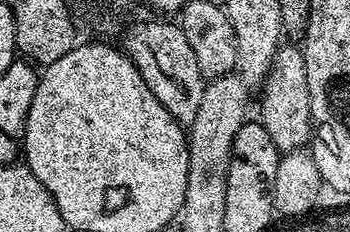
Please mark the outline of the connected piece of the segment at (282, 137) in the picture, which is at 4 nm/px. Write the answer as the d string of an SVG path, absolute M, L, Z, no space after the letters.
M283 44L277 50L259 94L261 94L261 102L257 116L261 126L267 128L267 136L271 136L271 144L275 144L275 148L281 154L305 150L310 145L315 131L310 116L306 60L304 51L298 45L295 47Z

